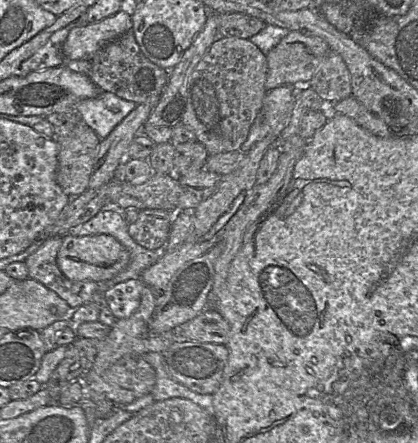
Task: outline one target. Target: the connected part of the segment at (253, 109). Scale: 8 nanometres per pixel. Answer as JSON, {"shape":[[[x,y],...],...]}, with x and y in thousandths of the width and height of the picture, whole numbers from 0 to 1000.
{"shape":[[[531,84],[507,97],[459,163],[433,278],[457,291],[500,350],[569,341],[612,273],[639,208],[636,126],[596,88]]]}

